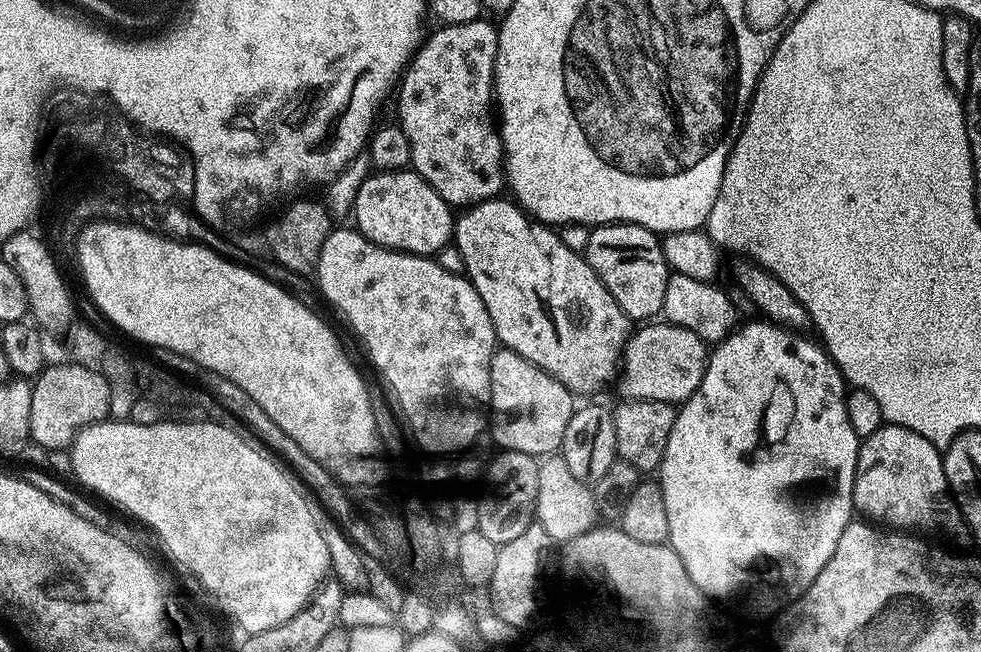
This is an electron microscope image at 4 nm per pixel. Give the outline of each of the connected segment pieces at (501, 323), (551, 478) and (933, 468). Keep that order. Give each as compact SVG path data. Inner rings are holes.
M504 199L483 200L481 204L465 207L461 211L464 213L461 216L459 213L454 220L454 247L462 254L464 272L468 281L474 286L474 290L478 290L478 298L482 298L482 302L486 302L486 314L490 314L490 322L494 322L497 341L503 347L522 354L522 358L534 362L534 366L546 370L546 374L558 378L558 382L562 382L562 386L566 386L574 394L596 392L599 390L600 384L608 384L611 380L613 383L622 363L624 345L627 344L630 335L628 315L618 306L618 302L614 302L610 290L606 290L606 286L600 281L598 274L594 274L594 270L588 264L587 259L581 253L570 250L570 247L563 244L559 231L555 227L534 222L533 217L519 204L511 199L508 199L509 201Z
M560 454L545 456L538 466L538 502L535 523L548 535L549 541L567 545L582 538L597 527L596 519L602 511L596 499L593 485L580 482L570 474ZM568 540L568 541L567 541Z
M884 423L878 430L874 430L874 434L861 439L852 507L865 521L909 534L928 534L924 532L932 532L935 528L941 528L944 532L956 532L962 528L960 507L948 491L941 449L926 442L922 434L914 434L914 430L906 430L893 424Z

